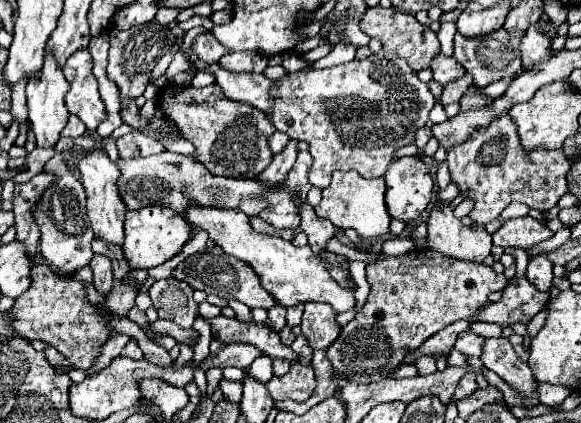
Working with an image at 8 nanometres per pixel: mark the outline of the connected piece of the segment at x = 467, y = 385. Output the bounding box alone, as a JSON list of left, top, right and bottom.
[454,373,478,401]

